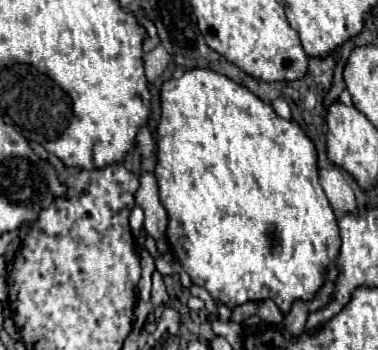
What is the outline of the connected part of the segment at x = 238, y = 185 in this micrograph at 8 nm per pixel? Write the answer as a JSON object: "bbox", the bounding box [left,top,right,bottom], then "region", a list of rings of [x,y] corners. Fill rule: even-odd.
{"bbox":[154,69,340,313],"region":[[[190,69],[180,79],[164,81],[160,87],[160,107],[162,115],[156,127],[156,169],[154,175],[160,187],[160,201],[168,213],[168,243],[178,257],[184,271],[190,275],[194,285],[208,289],[208,293],[228,305],[230,309],[242,305],[244,301],[262,301],[274,299],[276,305],[288,313],[296,299],[312,299],[322,285],[324,271],[332,259],[338,255],[340,239],[338,239],[338,221],[334,211],[318,183],[318,167],[316,167],[316,149],[314,143],[304,135],[304,131],[294,121],[286,121],[274,113],[274,109],[250,93],[246,87],[234,83],[226,75],[220,75],[210,69]]]}

